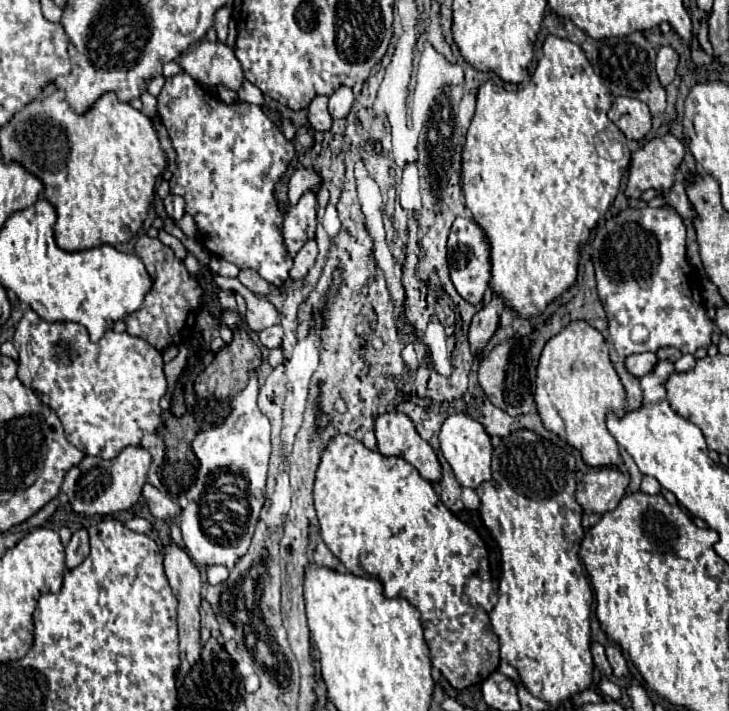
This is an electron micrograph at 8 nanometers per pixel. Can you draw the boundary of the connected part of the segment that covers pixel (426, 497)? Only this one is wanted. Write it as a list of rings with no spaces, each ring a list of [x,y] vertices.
[[[338,434],[334,436],[326,450],[322,452],[322,462],[316,470],[316,482],[314,482],[314,504],[316,504],[316,514],[318,514],[318,522],[320,522],[320,534],[326,542],[326,546],[330,548],[330,552],[346,566],[348,572],[356,574],[356,576],[374,576],[382,582],[384,586],[384,594],[388,598],[406,598],[412,606],[418,608],[418,612],[422,614],[422,628],[424,628],[424,638],[426,644],[430,648],[430,660],[432,666],[438,668],[442,672],[442,676],[450,682],[452,688],[456,690],[464,690],[472,684],[484,682],[486,676],[490,676],[498,664],[500,664],[500,650],[498,650],[498,640],[494,636],[494,632],[490,632],[490,618],[488,614],[492,612],[494,604],[498,602],[498,594],[492,586],[492,578],[490,578],[490,566],[488,566],[488,552],[486,546],[482,542],[482,538],[468,528],[464,522],[460,522],[444,504],[442,500],[436,496],[436,492],[432,490],[432,484],[428,480],[424,480],[418,470],[408,464],[404,458],[400,456],[382,456],[378,450],[370,450],[366,448],[360,440],[348,436],[348,434]]]

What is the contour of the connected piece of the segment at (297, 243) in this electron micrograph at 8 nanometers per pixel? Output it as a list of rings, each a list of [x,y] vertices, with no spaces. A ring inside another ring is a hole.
[[[306,192],[302,200],[288,210],[284,218],[284,228],[282,228],[282,238],[284,246],[290,256],[296,256],[298,250],[308,242],[314,240],[316,234],[316,194]]]

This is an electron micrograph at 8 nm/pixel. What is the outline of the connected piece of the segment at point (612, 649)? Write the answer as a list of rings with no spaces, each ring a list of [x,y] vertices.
[[[606,646],[606,656],[608,656],[608,662],[610,662],[612,670],[614,670],[614,676],[620,678],[620,676],[628,674],[628,664],[626,664],[626,660],[624,660],[618,646]]]

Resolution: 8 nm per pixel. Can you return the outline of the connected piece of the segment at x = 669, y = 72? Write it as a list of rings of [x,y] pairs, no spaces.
[[[660,46],[658,58],[656,58],[656,72],[658,72],[662,86],[668,86],[676,78],[678,60],[680,60],[680,56],[672,46]]]

